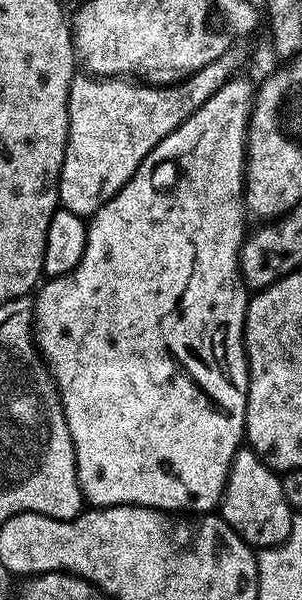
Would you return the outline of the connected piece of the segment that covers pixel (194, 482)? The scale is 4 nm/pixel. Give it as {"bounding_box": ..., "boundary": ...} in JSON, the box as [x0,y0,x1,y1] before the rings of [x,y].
{"bounding_box":[33,75,254,515],"boundary":[[[244,75],[232,77],[219,91],[215,91],[215,95],[211,95],[211,99],[207,99],[207,103],[203,103],[203,107],[199,107],[199,111],[195,111],[183,124],[175,127],[175,131],[171,131],[171,135],[167,135],[167,139],[160,141],[147,155],[147,159],[143,159],[143,163],[139,163],[133,178],[110,201],[103,203],[103,207],[99,207],[97,213],[88,218],[85,230],[87,243],[83,251],[83,259],[79,259],[76,267],[70,273],[66,273],[64,277],[48,278],[36,290],[33,302],[33,335],[37,348],[41,350],[41,355],[45,358],[45,363],[49,366],[50,373],[53,374],[53,382],[57,384],[57,390],[61,396],[63,411],[67,419],[67,427],[71,431],[71,443],[75,447],[75,463],[77,464],[81,496],[90,506],[142,505],[152,509],[162,509],[164,513],[209,515],[220,506],[221,497],[225,494],[225,484],[229,478],[231,463],[235,459],[237,450],[242,448],[245,441],[245,412],[247,411],[247,391],[249,390],[249,361],[245,357],[245,316],[247,315],[251,293],[246,286],[245,278],[241,276],[239,262],[241,259],[241,245],[247,236],[247,228],[245,229],[245,221],[247,222],[247,210],[245,207],[245,144],[247,143],[247,131],[249,130],[249,116],[253,110],[254,92],[254,82],[249,82]]]}

